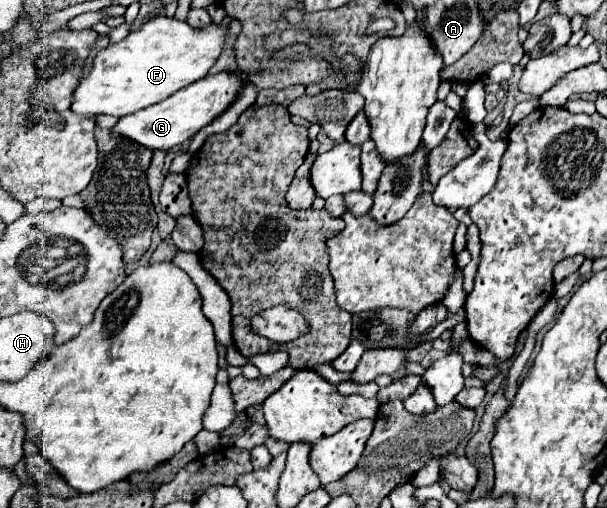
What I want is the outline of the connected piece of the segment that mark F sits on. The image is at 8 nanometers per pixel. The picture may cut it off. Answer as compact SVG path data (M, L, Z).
M157 16L141 28L131 30L121 42L109 44L97 52L91 72L83 76L73 90L71 110L79 116L109 114L121 118L157 104L179 88L207 76L221 54L225 34L227 28L217 24L193 30L187 22L179 22L177 18Z

